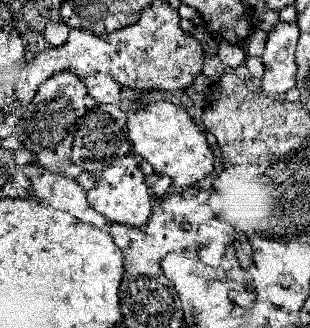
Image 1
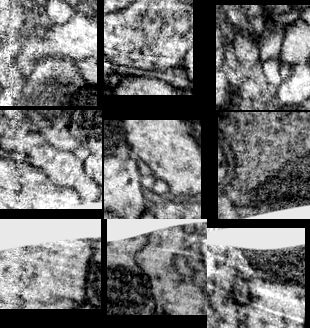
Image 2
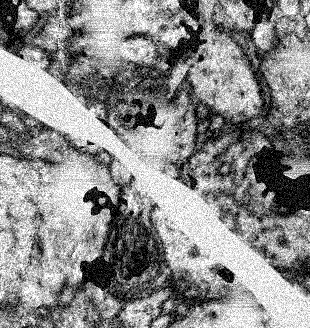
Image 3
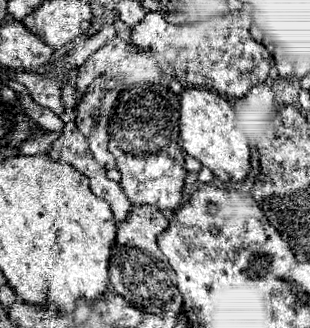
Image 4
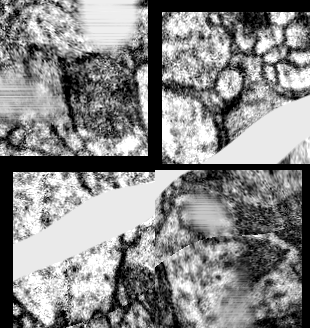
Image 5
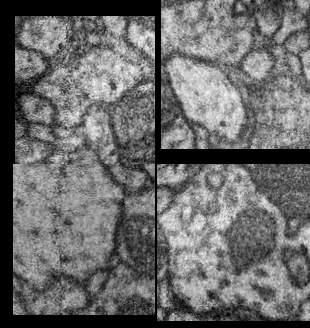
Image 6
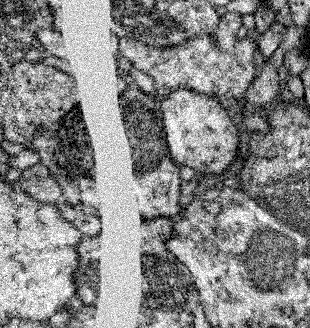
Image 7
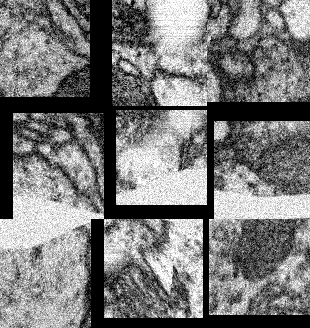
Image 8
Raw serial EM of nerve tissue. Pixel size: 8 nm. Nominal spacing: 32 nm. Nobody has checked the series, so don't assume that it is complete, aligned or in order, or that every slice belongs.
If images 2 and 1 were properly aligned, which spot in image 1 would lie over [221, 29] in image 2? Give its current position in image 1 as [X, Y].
[204, 39]

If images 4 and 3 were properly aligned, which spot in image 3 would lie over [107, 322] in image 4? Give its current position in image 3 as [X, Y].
[90, 308]

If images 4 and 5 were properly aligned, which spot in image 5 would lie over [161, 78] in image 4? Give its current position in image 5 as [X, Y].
[117, 57]

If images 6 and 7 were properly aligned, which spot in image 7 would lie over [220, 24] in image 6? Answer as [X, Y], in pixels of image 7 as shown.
[225, 53]

